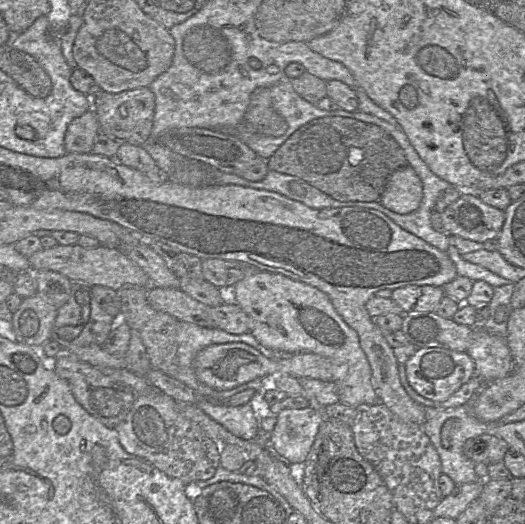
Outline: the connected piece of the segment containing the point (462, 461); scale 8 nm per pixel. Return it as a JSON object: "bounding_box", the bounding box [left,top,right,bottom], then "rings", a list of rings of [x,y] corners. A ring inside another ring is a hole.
{"bounding_box":[422,400,488,484],"rings":[[[471,400],[453,408],[425,407],[425,421],[422,429],[438,452],[442,473],[449,476],[455,484],[472,483],[480,480],[474,471],[475,463],[463,453],[463,445],[468,439],[485,434],[488,423],[480,421],[473,415]]]}

